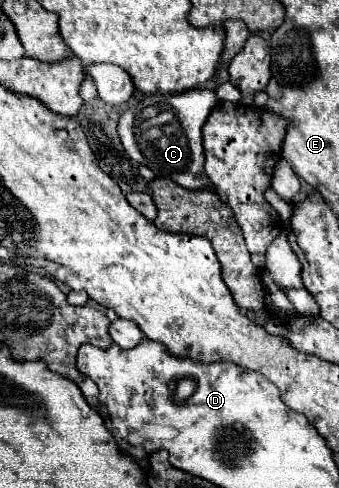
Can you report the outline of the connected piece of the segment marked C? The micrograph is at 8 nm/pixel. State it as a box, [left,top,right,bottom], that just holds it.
[117,89,217,189]

